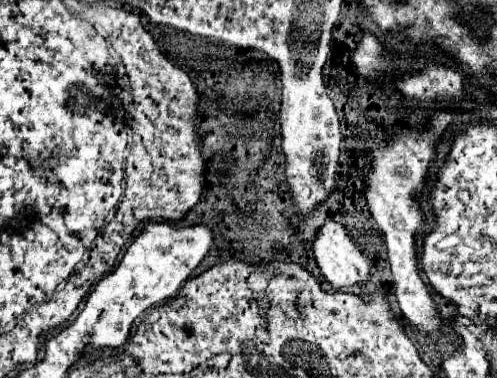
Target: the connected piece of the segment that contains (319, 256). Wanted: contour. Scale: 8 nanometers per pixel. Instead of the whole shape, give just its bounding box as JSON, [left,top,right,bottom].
[314,221,372,291]

